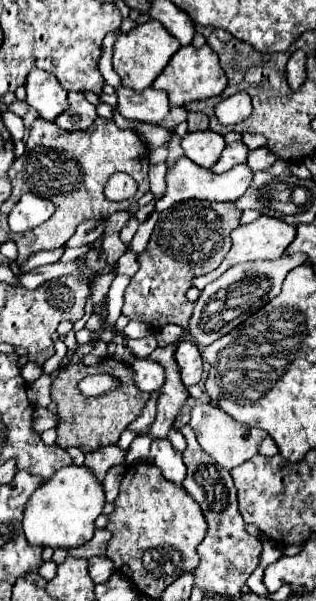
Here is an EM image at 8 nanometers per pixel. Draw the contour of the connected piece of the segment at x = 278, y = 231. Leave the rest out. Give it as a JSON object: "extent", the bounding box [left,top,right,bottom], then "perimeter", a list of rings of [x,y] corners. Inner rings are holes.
{"extent":[193,216,295,290],"perimeter":[[[259,216],[259,218],[257,218],[255,222],[251,222],[251,224],[241,224],[239,228],[235,228],[235,230],[231,232],[233,246],[231,246],[229,254],[225,256],[225,262],[223,262],[217,270],[213,270],[211,274],[205,274],[205,276],[195,278],[193,286],[199,288],[199,290],[203,290],[209,282],[217,280],[225,270],[229,270],[231,266],[241,264],[241,262],[249,262],[249,260],[277,260],[277,258],[285,252],[285,248],[291,244],[293,238],[295,238],[295,226],[285,224],[283,220],[277,220],[277,218],[271,218],[271,216]]]}

